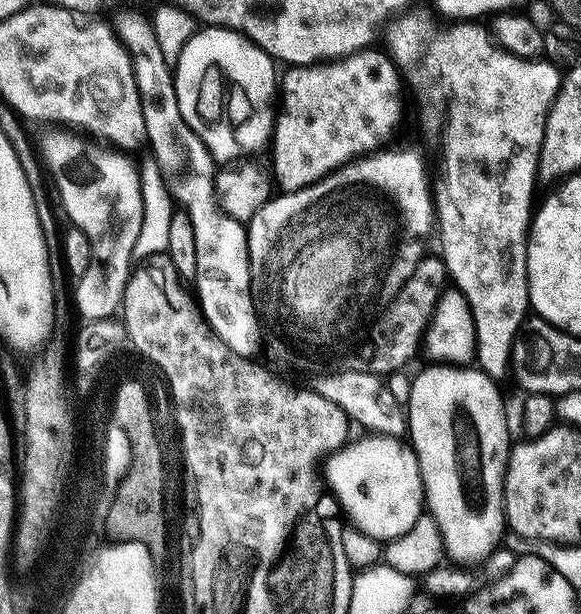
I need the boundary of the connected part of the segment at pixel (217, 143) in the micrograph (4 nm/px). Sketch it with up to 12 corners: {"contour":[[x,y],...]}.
{"contour":[[207,26],[173,65],[177,104],[216,162],[272,137],[277,64]]}

